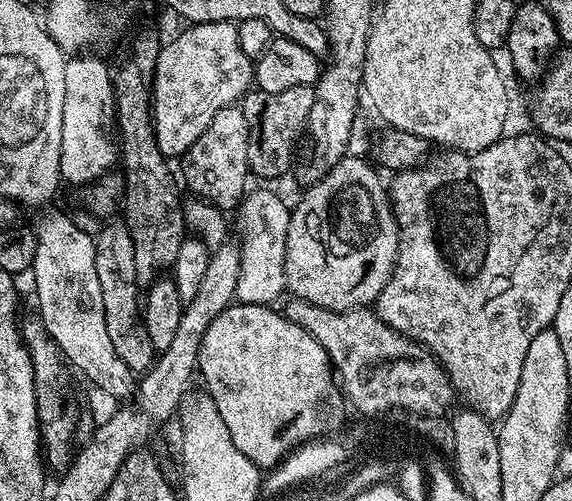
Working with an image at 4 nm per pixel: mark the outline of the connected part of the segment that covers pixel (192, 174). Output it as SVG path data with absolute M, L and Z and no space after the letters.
M232 105L217 109L213 121L205 125L205 133L189 145L181 157L183 179L192 196L220 209L238 208L249 184L249 125L245 121L242 106Z

